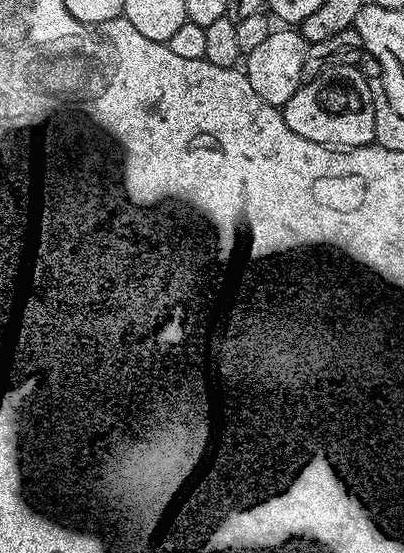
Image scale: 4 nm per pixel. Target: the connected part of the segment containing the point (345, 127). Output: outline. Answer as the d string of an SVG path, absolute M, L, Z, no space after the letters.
M333 66L321 74L315 74L280 107L284 124L304 136L315 147L353 148L369 146L376 132L376 108L372 104L372 92L368 92L368 80L358 66Z

